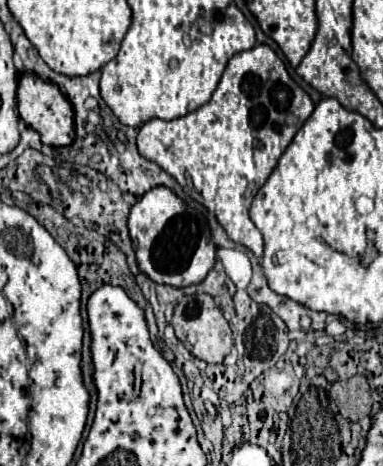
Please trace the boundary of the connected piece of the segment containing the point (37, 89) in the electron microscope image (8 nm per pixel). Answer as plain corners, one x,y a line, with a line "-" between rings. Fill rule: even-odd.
23,73
19,77
17,89
17,109
21,119
41,135
41,141
51,147
69,147
75,141
75,125
73,125
73,107
67,97
59,91
59,87
51,81
43,81
35,73

